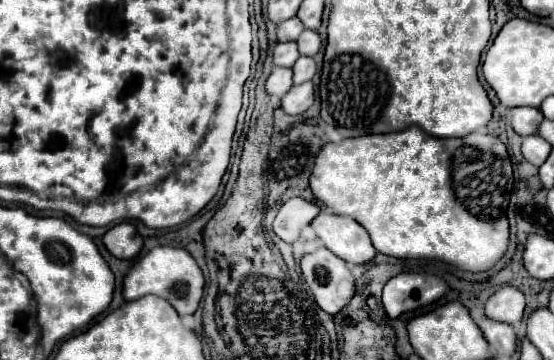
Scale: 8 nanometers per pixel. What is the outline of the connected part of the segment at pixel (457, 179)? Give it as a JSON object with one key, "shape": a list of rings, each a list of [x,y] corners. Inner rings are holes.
{"shape":[[[410,126],[402,132],[390,132],[390,134],[366,134],[366,136],[356,136],[356,138],[346,138],[340,144],[332,144],[328,142],[326,146],[320,148],[314,168],[312,168],[312,176],[310,176],[310,188],[316,200],[320,200],[322,204],[326,204],[326,208],[334,214],[342,214],[342,216],[352,216],[356,222],[360,222],[368,234],[370,240],[374,244],[374,248],[382,254],[394,256],[394,258],[440,258],[446,260],[450,264],[456,264],[468,272],[484,272],[490,270],[506,252],[508,248],[508,218],[506,218],[506,206],[510,200],[510,192],[512,192],[512,164],[506,152],[506,146],[502,144],[500,138],[490,136],[490,134],[482,134],[482,132],[472,132],[468,136],[462,138],[434,138],[430,134],[426,134],[422,128],[418,126]]]}

